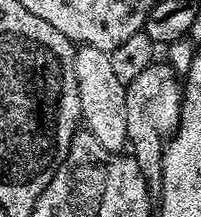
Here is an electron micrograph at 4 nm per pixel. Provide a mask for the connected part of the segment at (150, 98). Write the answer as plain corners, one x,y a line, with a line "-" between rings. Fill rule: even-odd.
154,62
126,87
126,126
130,155
138,162
146,179
156,182
164,175
164,152
180,124
180,108
184,105
182,76
169,63

